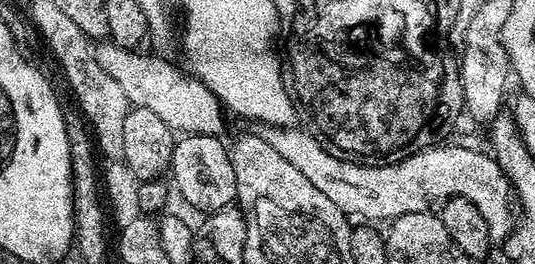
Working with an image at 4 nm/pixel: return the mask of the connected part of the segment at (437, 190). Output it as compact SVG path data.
M267 127L262 130L261 135L269 143L269 147L273 147L273 151L278 151L284 159L289 159L289 163L293 163L293 167L297 167L297 171L301 171L301 175L305 175L305 179L309 179L309 183L313 183L313 187L321 191L321 195L327 196L332 203L337 203L339 210L352 218L359 217L355 219L362 219L367 223L380 223L379 221L387 223L406 213L426 213L432 207L442 206L450 197L460 197L469 199L469 203L473 203L473 207L481 211L485 223L489 223L492 242L506 242L517 224L511 182L507 180L494 157L486 152L483 154L475 149L466 149L463 145L440 143L432 148L423 149L420 153L414 153L396 165L380 165L337 159L325 152L321 143L317 143L317 139L313 139L313 135L309 135L302 127Z

